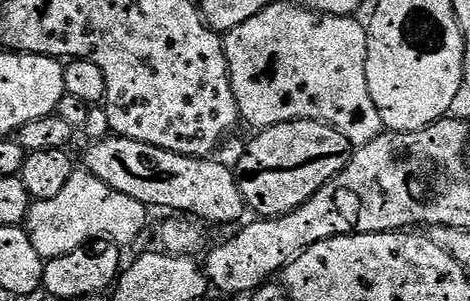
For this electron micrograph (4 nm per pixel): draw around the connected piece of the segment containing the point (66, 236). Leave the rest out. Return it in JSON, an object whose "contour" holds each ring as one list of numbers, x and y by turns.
{"contour":[[76,171,60,195,31,204,24,228,32,239,32,247,36,247,43,259,49,259,68,255,68,251,76,251,82,245,99,239,109,239,119,247,127,247,141,235,146,225,146,213,147,206,136,199,120,195,120,191,112,191,112,187,108,187,108,183,100,183,96,175]]}

